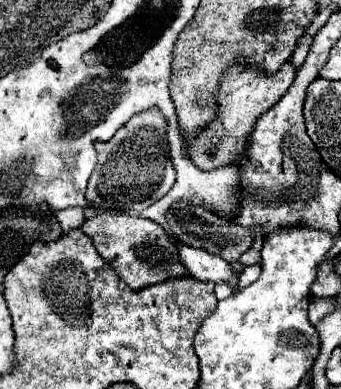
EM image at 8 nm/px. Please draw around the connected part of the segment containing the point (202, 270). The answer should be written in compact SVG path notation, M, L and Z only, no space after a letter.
M183 243L177 245L179 247L179 257L183 261L183 265L189 269L189 273L199 279L199 281L211 281L211 283L227 283L233 289L239 287L239 275L233 271L233 267L217 257L217 255L209 255L207 251L195 249L195 247L187 247Z

